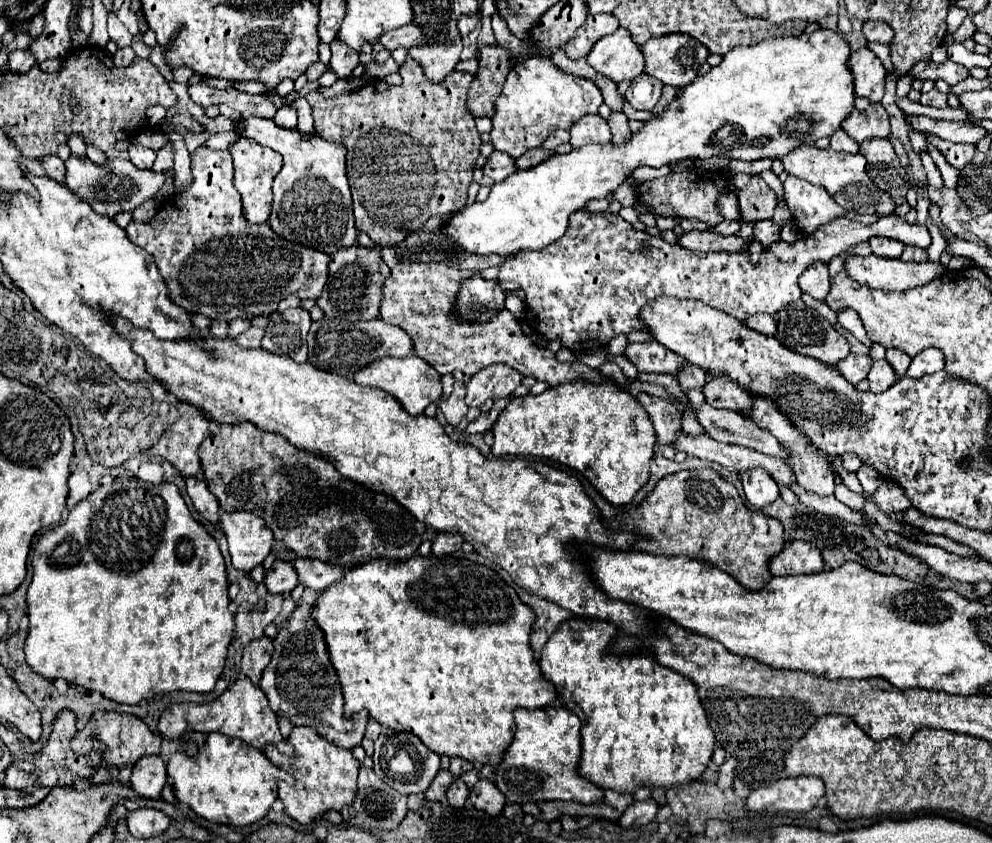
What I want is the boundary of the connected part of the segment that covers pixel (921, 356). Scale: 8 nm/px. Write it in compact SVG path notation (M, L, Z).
M928 347L912 359L912 363L906 371L906 377L918 379L922 375L932 375L942 369L944 369L944 353L940 353L940 349L936 349L936 347Z

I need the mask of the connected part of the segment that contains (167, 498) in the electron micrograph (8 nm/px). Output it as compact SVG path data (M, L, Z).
M116 477L110 485L98 487L86 499L82 499L74 509L70 509L68 519L54 529L48 529L40 535L34 545L32 557L32 583L28 587L28 637L26 637L26 663L48 679L64 677L68 683L82 685L88 691L98 691L104 697L118 703L138 703L150 699L158 693L168 691L212 691L226 661L226 649L232 641L232 611L228 609L228 577L224 569L224 559L214 537L198 523L184 499L178 493L178 487L170 481L160 485L146 483L138 477Z

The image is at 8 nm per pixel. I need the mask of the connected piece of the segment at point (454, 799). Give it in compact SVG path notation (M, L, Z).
M454 779L454 783L450 785L446 797L448 797L448 803L452 807L462 807L466 803L466 799L468 799L468 793L470 793L468 785L462 779Z

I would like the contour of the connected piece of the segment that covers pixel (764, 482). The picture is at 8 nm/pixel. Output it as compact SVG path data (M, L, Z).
M748 469L744 473L740 473L742 477L742 485L744 485L744 493L746 499L750 501L750 505L762 509L764 505L776 501L778 493L778 483L772 481L772 477L768 477L768 473L764 473L762 469Z

